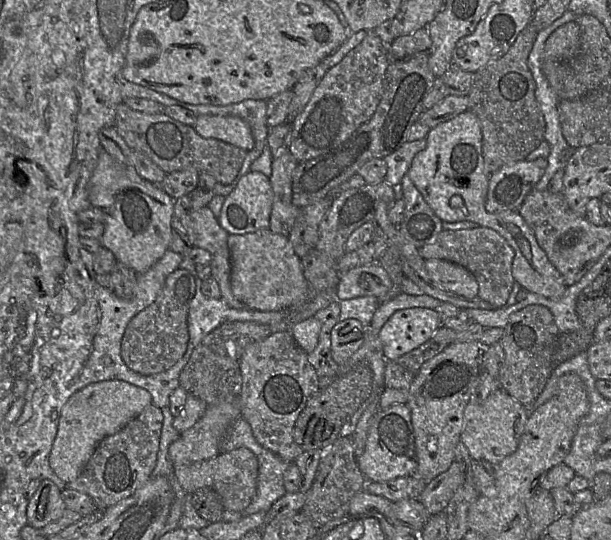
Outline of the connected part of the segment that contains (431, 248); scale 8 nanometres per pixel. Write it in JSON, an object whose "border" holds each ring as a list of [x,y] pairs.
{"border":[[[477,226],[472,229],[445,230],[443,229],[431,242],[419,248],[419,255],[424,259],[442,259],[463,266],[473,274],[478,283],[478,297],[489,302],[493,308],[505,306],[514,284],[512,262],[514,250],[504,237],[491,228]]]}

